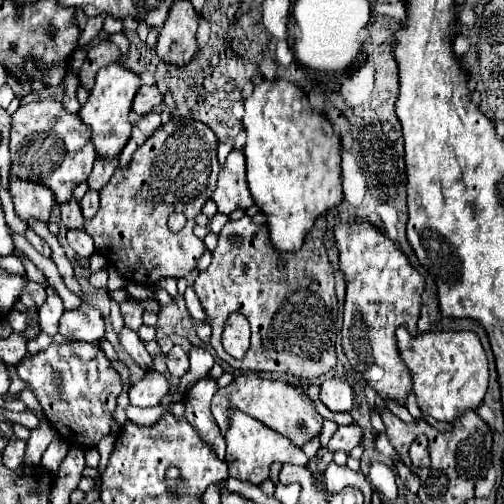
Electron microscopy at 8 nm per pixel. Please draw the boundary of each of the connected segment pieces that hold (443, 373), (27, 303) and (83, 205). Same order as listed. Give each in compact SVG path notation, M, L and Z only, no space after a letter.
M400 327L396 331L396 347L412 373L412 391L422 413L436 421L454 421L464 415L464 411L476 409L482 403L488 389L488 361L476 333L442 331L412 337L404 327Z
M30 281L20 293L20 301L24 307L36 307L38 309L46 301L46 289L42 285Z
M86 191L86 195L80 201L80 209L84 213L84 219L92 219L98 211L98 193L96 191Z

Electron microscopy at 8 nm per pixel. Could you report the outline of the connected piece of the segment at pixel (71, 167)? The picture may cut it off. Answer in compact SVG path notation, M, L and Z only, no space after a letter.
M40 99L20 105L12 113L10 127L10 175L46 185L56 195L56 201L68 203L76 185L84 183L92 171L96 155L88 143L88 127L80 123L78 115L66 113L62 103L54 99Z

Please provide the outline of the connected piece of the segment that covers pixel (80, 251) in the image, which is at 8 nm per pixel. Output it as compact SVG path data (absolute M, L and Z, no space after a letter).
M68 231L68 245L78 257L90 257L94 253L94 243L84 231Z

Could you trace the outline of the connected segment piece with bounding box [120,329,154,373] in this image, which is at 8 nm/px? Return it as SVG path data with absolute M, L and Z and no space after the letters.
M124 329L124 331L120 333L120 343L122 343L122 347L126 349L126 353L140 365L142 371L146 371L146 373L148 373L148 371L154 371L154 361L152 361L152 357L148 355L148 351L144 349L140 337L138 337L134 331Z

